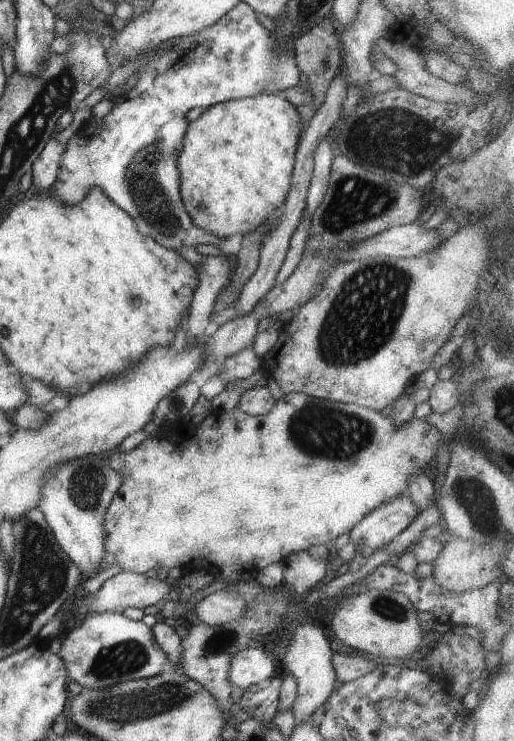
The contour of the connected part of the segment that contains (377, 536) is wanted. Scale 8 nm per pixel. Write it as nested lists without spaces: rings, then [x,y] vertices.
[[[407,493],[384,500],[350,532],[350,541],[374,550],[388,545],[420,516],[418,504]]]

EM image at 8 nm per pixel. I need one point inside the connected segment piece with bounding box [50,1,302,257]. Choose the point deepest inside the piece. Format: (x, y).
(130, 154)

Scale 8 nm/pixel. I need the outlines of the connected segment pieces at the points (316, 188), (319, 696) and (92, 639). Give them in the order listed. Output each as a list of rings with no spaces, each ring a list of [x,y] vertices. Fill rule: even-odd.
[[[328,134],[318,138],[318,147],[314,152],[313,176],[307,193],[306,208],[304,208],[304,218],[312,215],[324,199],[324,194],[328,189],[328,180],[330,180],[331,165],[335,156],[336,152],[330,145]]]
[[[314,622],[294,624],[294,630],[290,644],[286,650],[286,656],[279,662],[280,667],[290,670],[297,681],[296,701],[292,704],[292,712],[296,718],[295,725],[302,724],[328,700],[336,688],[336,674],[334,671],[334,652],[331,639],[326,636],[327,628],[318,626]]]
[[[99,613],[82,618],[80,626],[60,638],[61,656],[69,680],[88,690],[104,690],[126,681],[148,679],[175,668],[160,649],[152,628],[142,621],[132,621],[121,613]]]

